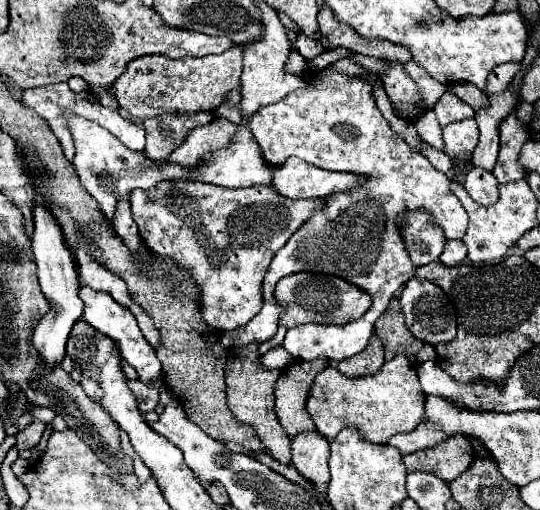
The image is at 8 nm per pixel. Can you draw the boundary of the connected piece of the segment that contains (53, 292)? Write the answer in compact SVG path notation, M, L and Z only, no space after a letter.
M37 195L37 207L33 211L35 215L35 233L33 233L33 253L35 253L35 263L39 267L37 275L39 275L39 285L43 295L47 297L51 311L41 317L41 321L37 323L37 329L31 337L33 347L37 349L37 353L41 353L41 359L45 361L45 369L49 369L49 365L61 365L65 359L65 343L67 337L71 333L71 327L75 325L77 319L81 319L83 315L83 301L79 299L79 277L75 271L75 263L73 257L65 245L63 233L59 223L55 221L55 217L49 213L49 209L45 207L45 201L41 199L41 195Z

